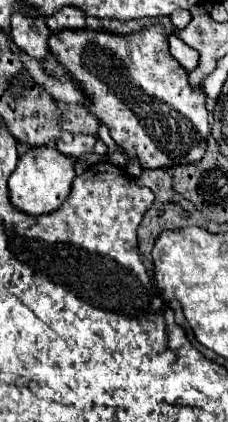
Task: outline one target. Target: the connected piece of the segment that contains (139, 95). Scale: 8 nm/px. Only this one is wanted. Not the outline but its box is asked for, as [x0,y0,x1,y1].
[48,25,210,169]

